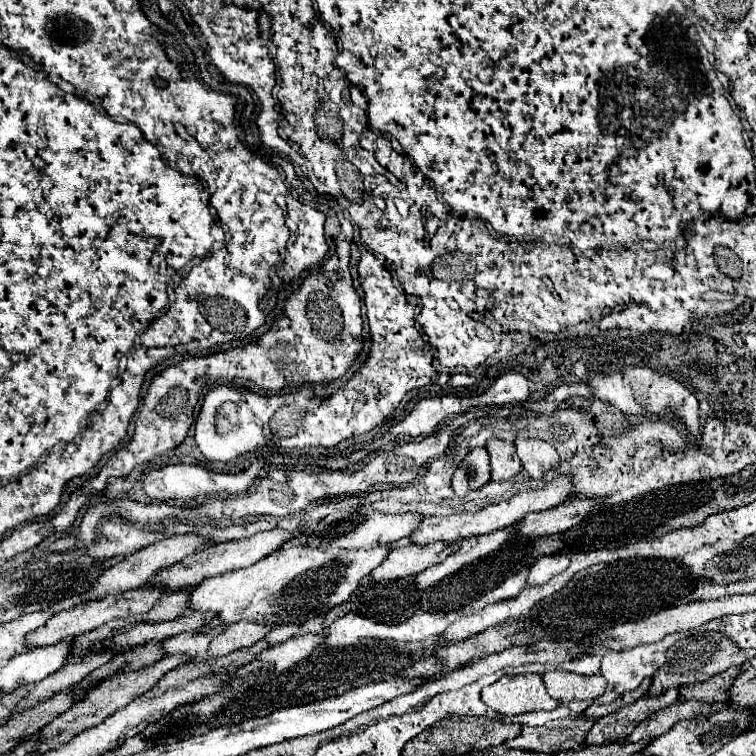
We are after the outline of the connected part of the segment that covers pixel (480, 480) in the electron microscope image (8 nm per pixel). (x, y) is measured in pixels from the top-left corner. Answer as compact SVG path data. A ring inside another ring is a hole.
M475 447L457 465L457 469L453 473L453 491L459 497L463 497L467 491L483 487L489 479L491 479L489 455L487 455L485 447Z

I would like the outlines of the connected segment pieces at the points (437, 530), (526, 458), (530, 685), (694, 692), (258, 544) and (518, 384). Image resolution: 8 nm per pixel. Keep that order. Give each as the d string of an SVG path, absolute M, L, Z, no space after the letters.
M559 475L555 479L551 479L551 483L547 483L543 489L529 489L529 491L519 491L515 497L511 497L509 501L501 501L501 503L493 503L493 505L485 505L475 513L453 513L453 515L445 515L445 517L425 517L425 523L421 523L421 527L417 527L417 531L411 535L415 543L429 543L433 539L449 539L449 541L457 541L457 539L467 539L467 537L475 537L481 533L491 533L497 529L505 529L517 521L521 521L527 513L531 511L543 511L543 509L553 509L561 503L565 503L567 499L571 499L571 475Z
M517 437L515 447L517 447L517 455L519 455L525 471L533 479L541 479L549 469L553 469L559 463L557 451L541 439Z
M503 675L497 683L481 691L481 701L501 715L519 715L527 711L551 711L559 703L549 697L541 675Z
M733 667L721 675L713 675L713 679L705 683L693 683L681 689L681 701L705 701L705 703L725 703L729 701L729 687L733 685L735 677L741 673L741 669Z
M271 529L271 531L261 531L261 533L255 533L255 535L251 535L247 539L239 539L239 541L213 543L205 551L199 551L197 555L189 555L181 563L175 563L173 567L165 567L165 571L159 571L157 579L151 585L161 583L161 587L173 587L173 591L175 589L191 589L191 587L199 585L203 579L223 575L225 571L249 567L249 565L261 561L265 555L271 555L273 551L281 549L287 541L291 541L295 537L297 537L297 533L289 533L285 529Z
M503 373L497 377L497 395L489 393L489 403L507 405L509 401L527 401L529 383L521 373Z

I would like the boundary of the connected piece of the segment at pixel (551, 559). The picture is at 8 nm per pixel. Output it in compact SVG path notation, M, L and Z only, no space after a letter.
M545 555L529 569L527 583L529 585L543 585L551 577L555 577L557 573L565 571L567 567L569 567L569 557L567 555Z

